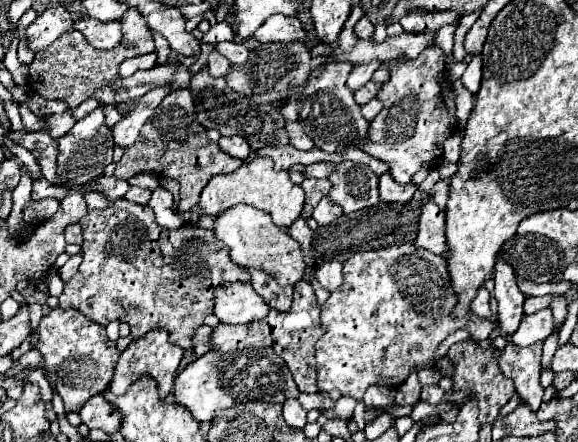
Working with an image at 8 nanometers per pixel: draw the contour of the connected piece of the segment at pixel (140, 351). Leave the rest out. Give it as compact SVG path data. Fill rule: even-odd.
M150 330L144 338L130 342L130 346L120 354L120 358L118 358L118 362L116 362L114 378L112 378L112 382L110 382L112 394L120 396L120 394L124 394L138 378L150 376L152 380L158 382L158 392L160 392L160 398L164 400L164 398L172 392L174 376L176 376L176 370L178 370L178 366L180 366L182 354L184 354L184 350L178 348L178 346L172 346L172 344L168 342L168 334L166 334L164 330Z

